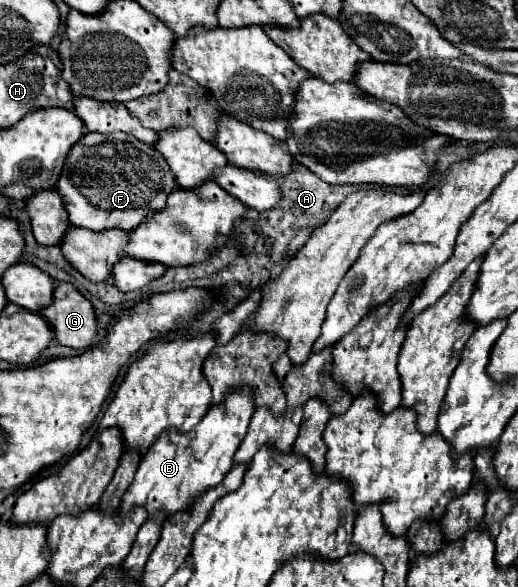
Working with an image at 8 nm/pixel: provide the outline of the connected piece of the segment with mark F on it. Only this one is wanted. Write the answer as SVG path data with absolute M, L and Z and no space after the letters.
M86 133L68 155L68 161L64 165L64 173L60 181L56 183L58 193L62 193L66 211L70 217L70 223L76 227L84 227L90 231L108 231L108 229L124 229L134 231L144 217L150 213L160 213L166 207L166 199L172 191L178 189L176 179L172 177L172 171L166 163L166 159L150 145L138 141L132 135L126 133Z

